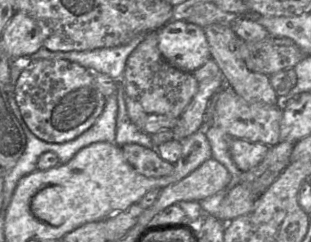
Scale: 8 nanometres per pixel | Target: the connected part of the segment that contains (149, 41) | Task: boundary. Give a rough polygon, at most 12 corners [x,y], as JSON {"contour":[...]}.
{"contour":[[158,31],[126,61],[121,86],[147,114],[179,118],[199,82],[161,55]]}

